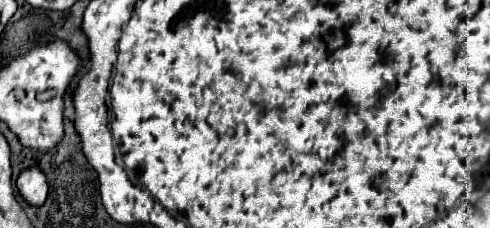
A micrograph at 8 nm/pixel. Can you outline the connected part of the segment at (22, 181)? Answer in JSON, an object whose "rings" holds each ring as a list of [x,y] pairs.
{"rings":[[[28,168],[24,170],[18,180],[16,180],[20,196],[30,204],[30,206],[42,206],[48,196],[48,182],[46,176],[38,168]]]}

